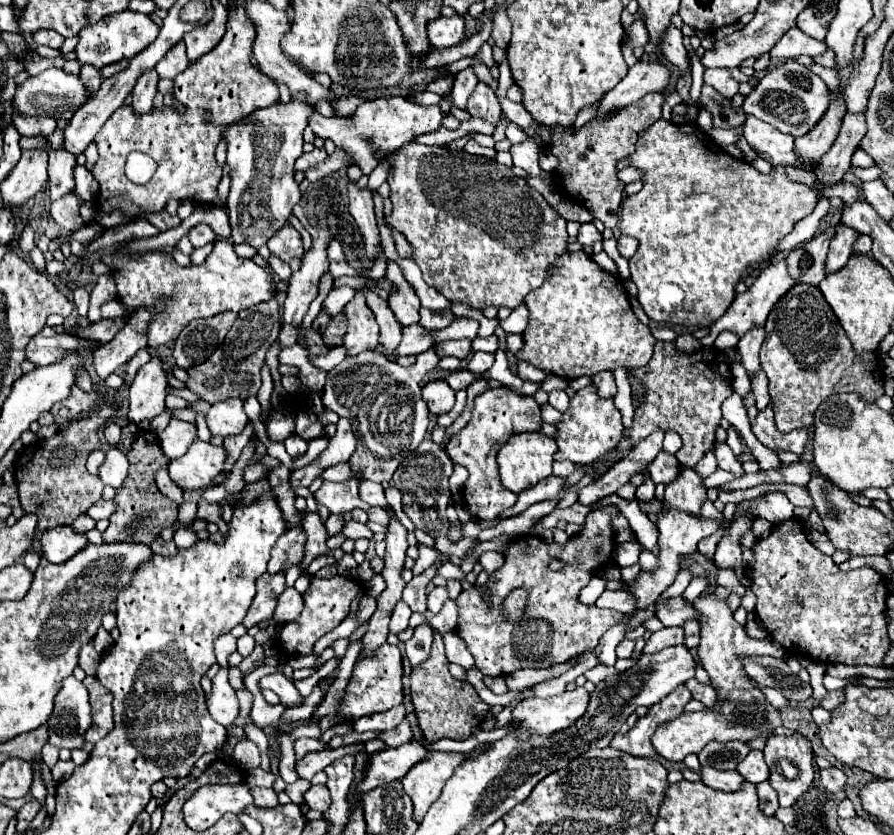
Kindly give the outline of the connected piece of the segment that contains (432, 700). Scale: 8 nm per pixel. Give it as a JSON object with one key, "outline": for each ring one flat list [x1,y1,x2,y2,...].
{"outline":[[434,631,434,647,430,651,430,659,426,659,426,663,422,663,418,671,412,671,410,687,412,687,412,703,416,707,416,717,420,721,424,737,430,743,444,737,456,741,468,739,472,735,472,727,480,725,486,713,490,711,490,705,480,701,472,685,460,683,450,675,442,635,438,631]]}

